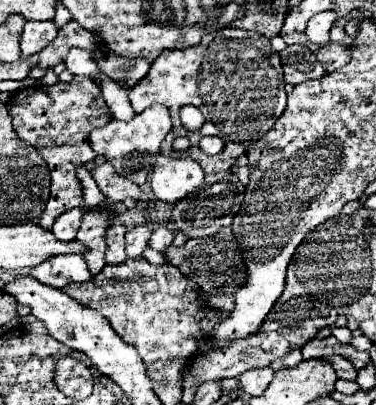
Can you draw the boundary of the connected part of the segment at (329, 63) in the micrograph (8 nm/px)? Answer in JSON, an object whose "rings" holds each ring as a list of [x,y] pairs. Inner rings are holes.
{"rings":[[[311,42],[307,47],[315,54],[317,62],[323,64],[327,73],[339,70],[341,66],[345,66],[351,60],[351,50],[347,46],[337,46],[337,44],[329,42],[326,46],[318,46]]]}

